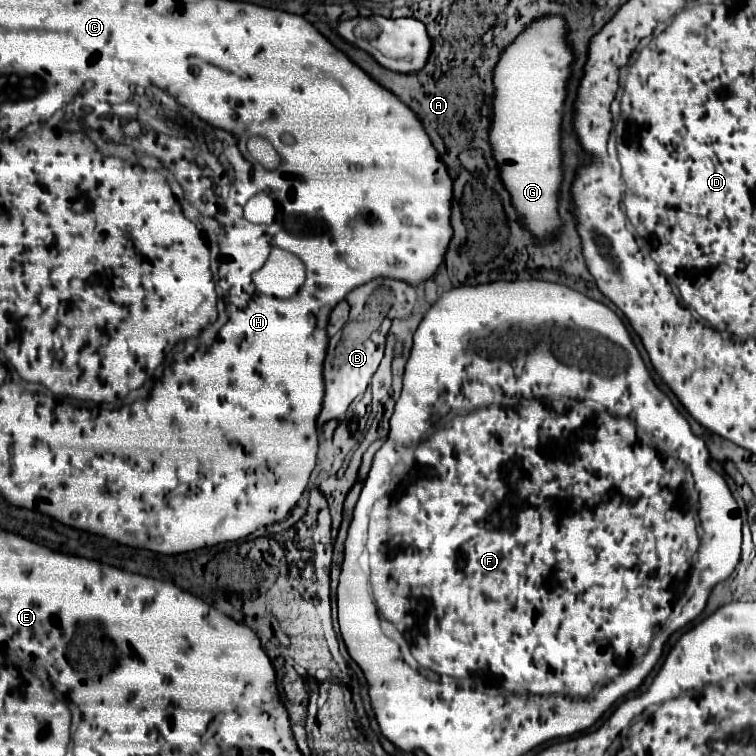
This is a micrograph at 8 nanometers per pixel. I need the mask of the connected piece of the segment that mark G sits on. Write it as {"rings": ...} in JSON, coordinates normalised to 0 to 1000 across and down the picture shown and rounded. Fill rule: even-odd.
{"rings":[[[717,24],[709,26],[693,45],[688,45],[661,74],[653,93],[653,161],[648,169],[648,190],[653,196],[653,206],[661,217],[661,233],[667,246],[677,259],[677,270],[693,286],[693,299],[720,315],[722,310],[735,310],[741,302],[738,288],[738,249],[743,238],[741,225],[741,161],[743,161],[743,138],[749,130],[749,106],[754,101],[757,66],[746,56],[746,26],[743,24]]]}

